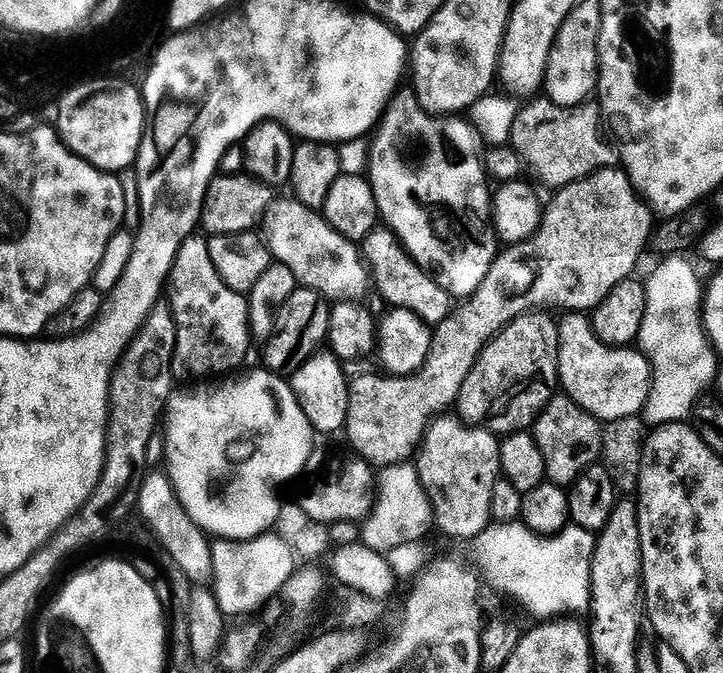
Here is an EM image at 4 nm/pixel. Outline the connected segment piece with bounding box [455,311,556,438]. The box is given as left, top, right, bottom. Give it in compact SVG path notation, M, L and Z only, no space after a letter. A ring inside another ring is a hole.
M543 311L540 312L532 312L529 316L520 316L517 320L509 319L504 327L501 327L492 337L490 352L493 352L493 356L482 354L476 360L474 370L470 370L466 382L462 382L460 397L455 403L456 408L464 404L464 413L459 416L459 419L463 420L468 416L468 419L464 421L465 424L468 425L471 420L474 420L481 429L487 430L500 438L517 434L509 426L502 428L502 426L496 424L494 410L490 406L490 394L498 394L500 386L504 386L504 382L512 382L512 378L528 376L534 370L534 354L536 354L536 366L542 366L542 362L546 362L546 358L556 360L554 320L552 324L550 317L543 316L543 314L548 314ZM472 412L476 412L476 416L472 416ZM480 412L484 412L483 419L480 418Z

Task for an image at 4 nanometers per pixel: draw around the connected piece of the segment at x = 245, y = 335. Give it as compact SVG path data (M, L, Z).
M200 234L188 236L178 250L178 258L174 258L166 285L166 303L176 323L173 377L224 378L243 366L248 347L254 344L249 301L245 293L230 290L230 286L222 282L210 259L208 240Z

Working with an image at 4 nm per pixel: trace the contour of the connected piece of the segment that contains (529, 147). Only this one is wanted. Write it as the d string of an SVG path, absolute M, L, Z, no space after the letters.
M540 99L517 115L512 128L510 147L520 155L527 171L529 168L551 190L559 190L585 180L613 163L613 149L611 152L600 137L602 117L599 103L585 102L573 108L563 108L550 99Z

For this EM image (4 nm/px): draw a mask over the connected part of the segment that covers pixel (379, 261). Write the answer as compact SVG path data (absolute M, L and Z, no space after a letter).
M377 226L362 244L362 256L370 269L370 280L380 291L382 299L393 309L404 309L413 312L429 326L440 324L454 310L453 297L427 269L416 262L404 249L399 238L387 226Z

